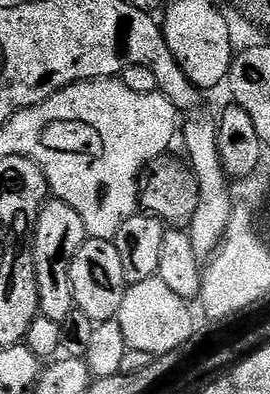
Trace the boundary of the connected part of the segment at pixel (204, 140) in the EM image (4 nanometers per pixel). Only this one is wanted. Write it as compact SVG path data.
M192 116L188 123L183 123L182 126L182 138L184 134L184 146L188 149L188 156L186 156L186 162L191 167L193 176L195 176L200 183L200 195L198 196L198 208L194 212L192 222L189 224L186 231L190 236L190 240L193 241L194 250L197 252L197 256L201 260L208 260L214 254L216 246L223 238L223 233L226 232L226 226L230 221L230 212L232 204L232 196L229 190L230 179L228 173L224 170L224 165L220 159L220 153L218 152L218 140L216 139L216 122L213 119L208 118L196 118L200 116Z

